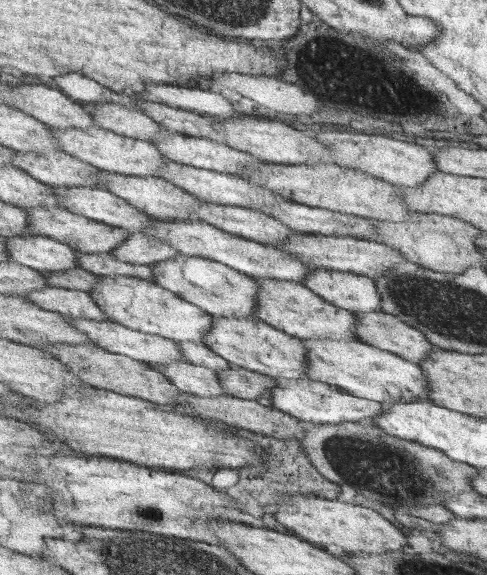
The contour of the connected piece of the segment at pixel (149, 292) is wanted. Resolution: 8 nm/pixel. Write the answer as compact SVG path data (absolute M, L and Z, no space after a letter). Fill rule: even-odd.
M106 275L90 293L112 321L175 342L204 342L205 335L215 327L215 316L211 313L151 280L130 275Z

